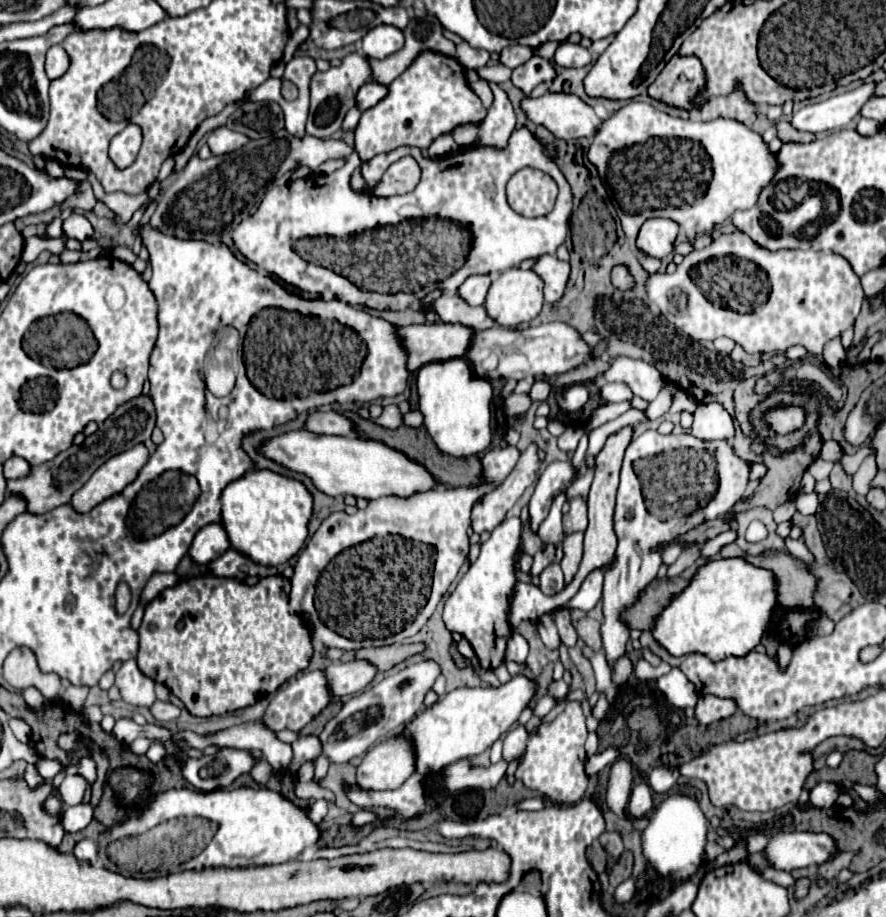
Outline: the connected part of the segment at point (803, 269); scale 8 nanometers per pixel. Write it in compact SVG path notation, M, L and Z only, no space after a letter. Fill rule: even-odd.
M733 232L713 240L703 250L693 250L683 258L673 274L653 274L649 278L649 302L659 308L667 322L697 342L727 336L749 354L785 352L791 346L805 346L807 352L821 356L823 346L841 336L855 324L865 294L859 276L849 262L831 250L777 250L771 252L755 244L747 234ZM711 254L737 254L755 262L769 276L771 292L759 312L741 314L733 308L715 306L705 292L693 282L691 270L697 262L709 260Z

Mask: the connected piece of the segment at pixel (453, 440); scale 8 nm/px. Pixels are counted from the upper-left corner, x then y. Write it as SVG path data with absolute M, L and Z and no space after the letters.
M463 358L425 364L425 368L417 372L417 394L419 410L425 416L425 428L441 452L465 458L481 454L490 447L493 388L489 380L475 376Z

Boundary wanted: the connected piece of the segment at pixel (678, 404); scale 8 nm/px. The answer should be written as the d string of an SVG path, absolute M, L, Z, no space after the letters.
M673 392L673 398L671 398L671 408L669 408L669 412L671 414L681 414L683 410L689 410L689 412L693 412L697 408L697 400L693 400L693 396L685 396L685 392Z

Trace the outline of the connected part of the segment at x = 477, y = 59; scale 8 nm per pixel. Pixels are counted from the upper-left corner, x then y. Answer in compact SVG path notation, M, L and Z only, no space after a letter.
M465 42L457 44L457 54L455 58L465 66L465 68L481 68L489 62L489 52L485 50L475 50Z

